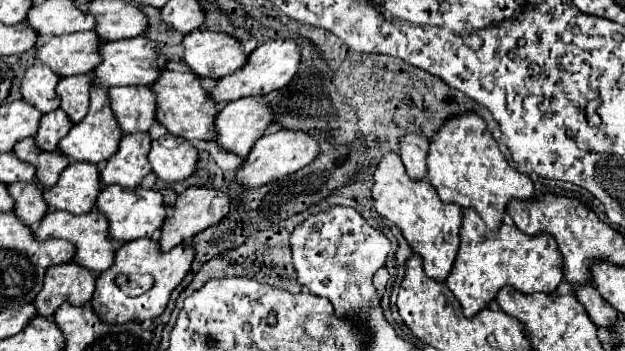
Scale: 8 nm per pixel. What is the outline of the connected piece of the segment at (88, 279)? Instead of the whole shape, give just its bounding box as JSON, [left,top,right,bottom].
[35,261,97,317]

